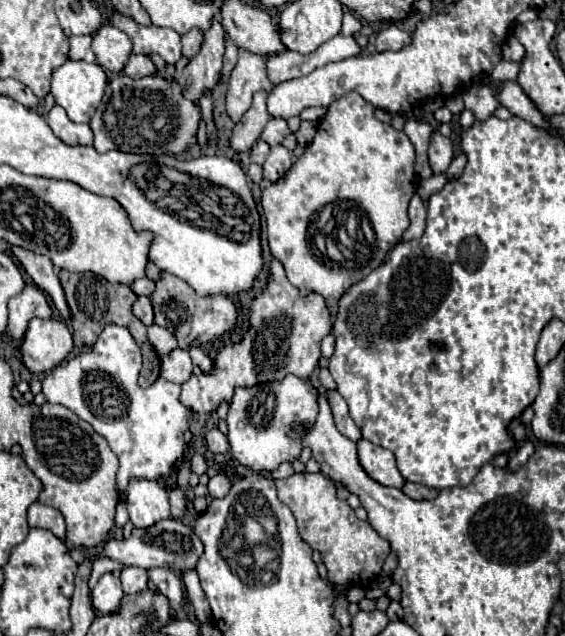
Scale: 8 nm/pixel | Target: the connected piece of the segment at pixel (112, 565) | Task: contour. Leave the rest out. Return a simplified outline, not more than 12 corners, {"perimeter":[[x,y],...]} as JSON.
{"perimeter":[[97,558],[93,562],[89,578],[89,600],[97,580],[113,570],[126,566],[109,558]]}

